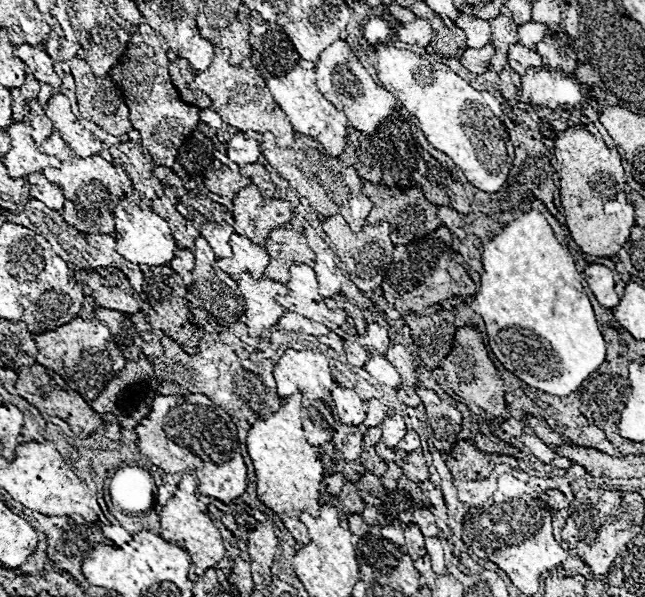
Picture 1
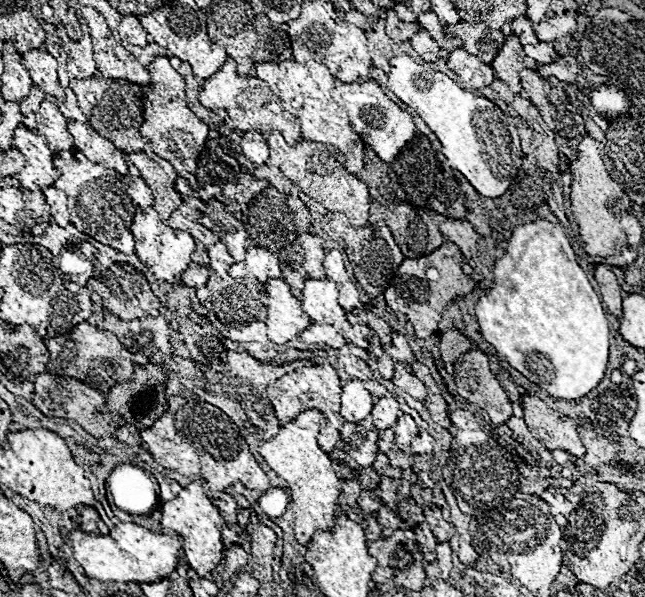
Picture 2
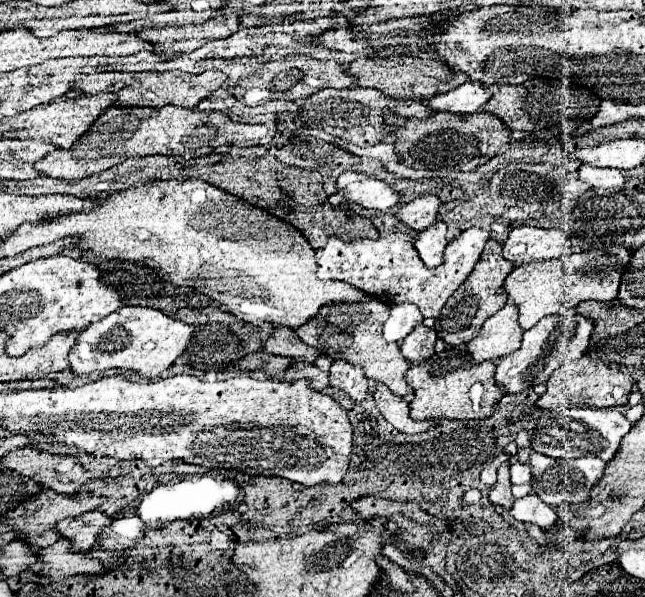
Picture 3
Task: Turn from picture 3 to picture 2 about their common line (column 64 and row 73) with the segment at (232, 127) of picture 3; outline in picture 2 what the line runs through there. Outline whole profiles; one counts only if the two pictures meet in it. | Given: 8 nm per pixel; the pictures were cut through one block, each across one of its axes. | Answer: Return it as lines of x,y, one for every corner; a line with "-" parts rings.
156,56
148,64
150,72
150,86
142,86
144,90
144,122
140,126
140,134
152,144
154,152
168,160
178,176
186,178
194,188
198,188
196,180
196,158
200,154
200,148
204,146
208,138
208,124
196,118
186,106
184,100
184,78
170,66
170,60
166,56

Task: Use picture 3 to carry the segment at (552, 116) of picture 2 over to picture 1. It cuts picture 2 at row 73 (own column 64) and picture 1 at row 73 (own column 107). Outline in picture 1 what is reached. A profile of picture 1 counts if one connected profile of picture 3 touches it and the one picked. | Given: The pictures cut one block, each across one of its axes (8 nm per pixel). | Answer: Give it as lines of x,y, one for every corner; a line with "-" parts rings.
514,44
508,50
508,64
518,76
522,76
528,68
542,68
544,60
540,58
538,52
534,52
534,50
526,48
526,46

